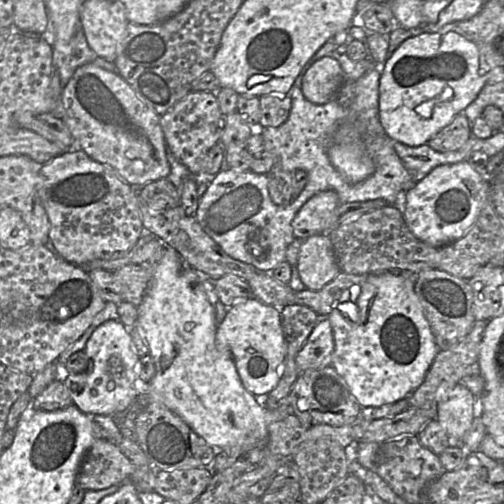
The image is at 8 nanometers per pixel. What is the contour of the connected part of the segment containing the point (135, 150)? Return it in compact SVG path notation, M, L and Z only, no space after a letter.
M93 63L80 66L62 88L61 101L64 107L62 121L74 137L73 145L67 151L84 151L91 159L112 167L136 190L147 183L168 177L170 164L166 155L166 142L160 125L160 115L141 101L132 87L118 73L106 71Z

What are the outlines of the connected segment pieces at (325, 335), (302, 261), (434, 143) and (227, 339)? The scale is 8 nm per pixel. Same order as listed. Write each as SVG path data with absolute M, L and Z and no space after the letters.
M320 317L295 358L299 374L308 369L320 369L331 365L334 347L329 319Z
M318 234L302 241L297 269L306 289L313 291L321 290L340 273L328 235Z
M462 112L456 115L450 124L434 135L427 144L438 152L456 151L468 141L470 136L470 122Z
M252 297L229 307L223 321L218 324L215 338L219 351L230 351L240 380L247 391L254 396L267 395L277 385L283 366L286 365L286 341L282 330L281 311Z

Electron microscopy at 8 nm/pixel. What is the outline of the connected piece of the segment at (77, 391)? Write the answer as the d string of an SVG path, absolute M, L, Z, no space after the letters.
M106 321L92 333L83 351L87 357L86 370L81 373L69 375L64 382L73 401L73 405L88 416L111 416L127 409L141 392L141 380L138 378L138 363L140 357L135 352L129 334L129 328L125 327L120 321Z

